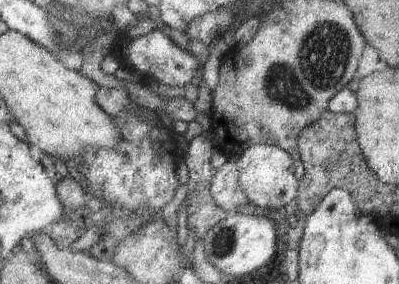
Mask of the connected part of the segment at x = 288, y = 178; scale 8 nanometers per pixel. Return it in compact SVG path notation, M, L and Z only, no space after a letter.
M250 145L237 155L237 166L241 170L238 174L240 187L253 206L265 208L283 208L298 195L298 180L293 174L293 162L290 154L277 145Z

